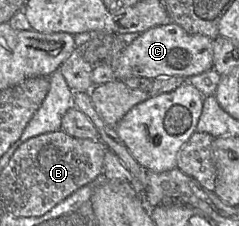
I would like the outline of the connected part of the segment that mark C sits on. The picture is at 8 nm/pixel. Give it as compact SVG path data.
M173 22L152 27L125 46L115 65L94 65L91 73L92 83L96 86L130 77L154 79L161 76L180 76L187 79L213 68L212 41L203 35L189 34Z

